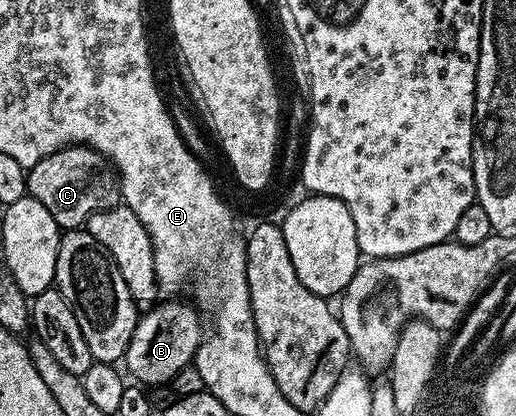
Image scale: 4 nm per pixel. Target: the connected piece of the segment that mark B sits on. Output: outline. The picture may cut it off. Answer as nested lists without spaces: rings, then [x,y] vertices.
[[[158,302],[138,318],[135,333],[131,333],[131,345],[127,345],[127,353],[123,360],[124,370],[130,376],[133,374],[137,378],[134,380],[141,385],[172,384],[173,378],[184,367],[192,364],[197,350],[201,348],[203,334],[201,335],[200,317],[202,318],[196,306],[188,307],[185,303]]]

